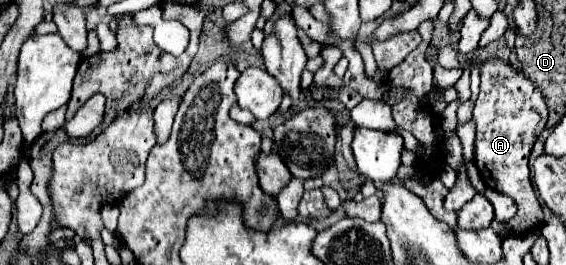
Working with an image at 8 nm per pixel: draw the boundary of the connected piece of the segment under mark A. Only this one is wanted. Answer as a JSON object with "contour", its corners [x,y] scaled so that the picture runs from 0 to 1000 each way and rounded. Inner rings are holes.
{"contour":[[[869,215],[845,245],[848,260],[848,351],[837,396],[837,457],[841,457],[841,592],[837,615],[852,660],[852,683],[890,736],[901,736],[915,766],[915,804],[898,842],[885,845],[878,830],[867,857],[890,906],[903,887],[922,894],[936,879],[943,857],[961,842],[958,774],[940,713],[933,592],[943,555],[951,509],[965,479],[968,404],[958,343],[919,268],[912,268],[901,238]]]}

